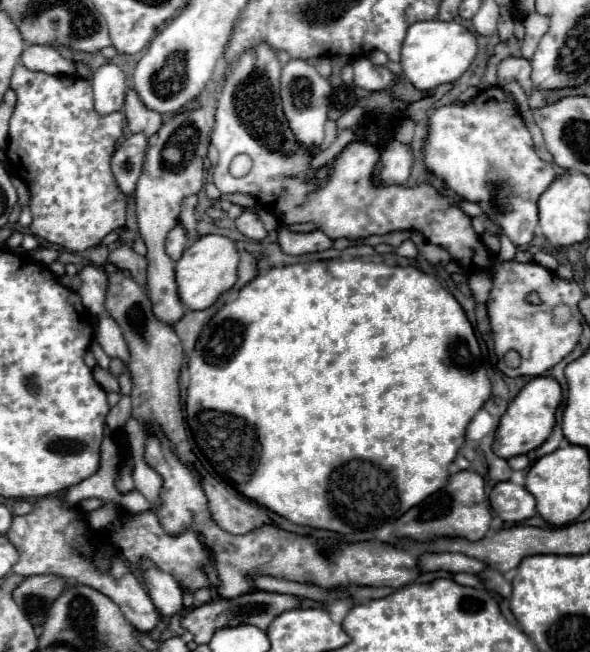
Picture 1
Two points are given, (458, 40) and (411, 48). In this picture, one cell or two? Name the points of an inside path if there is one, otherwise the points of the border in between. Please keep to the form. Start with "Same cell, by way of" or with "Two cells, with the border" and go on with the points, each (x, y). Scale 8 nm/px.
Same cell, by way of (457, 40), (431, 45)

